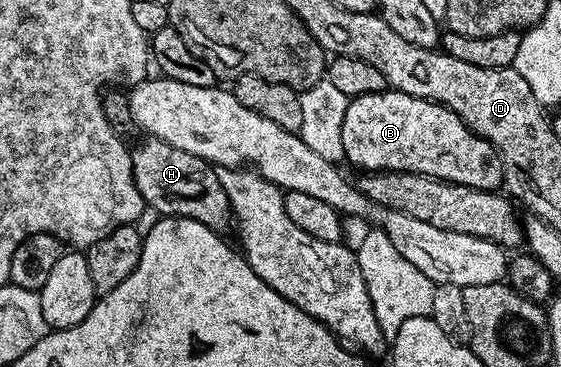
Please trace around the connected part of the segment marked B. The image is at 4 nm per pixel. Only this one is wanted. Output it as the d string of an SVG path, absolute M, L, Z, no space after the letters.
M386 88L348 99L342 138L344 161L358 166L361 172L398 170L426 174L490 192L496 191L505 180L505 170L491 143L467 128L446 106L407 96L402 90Z

